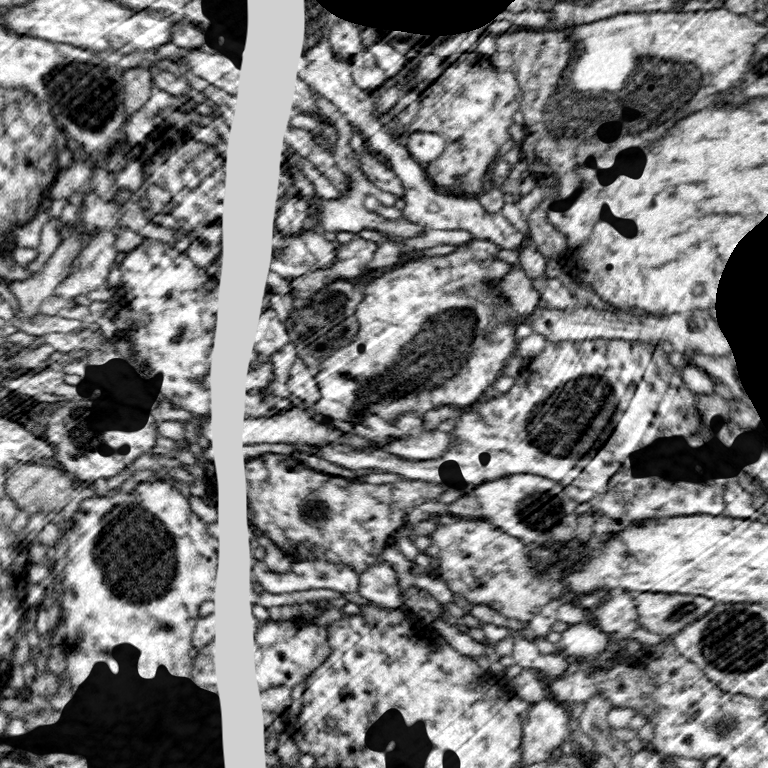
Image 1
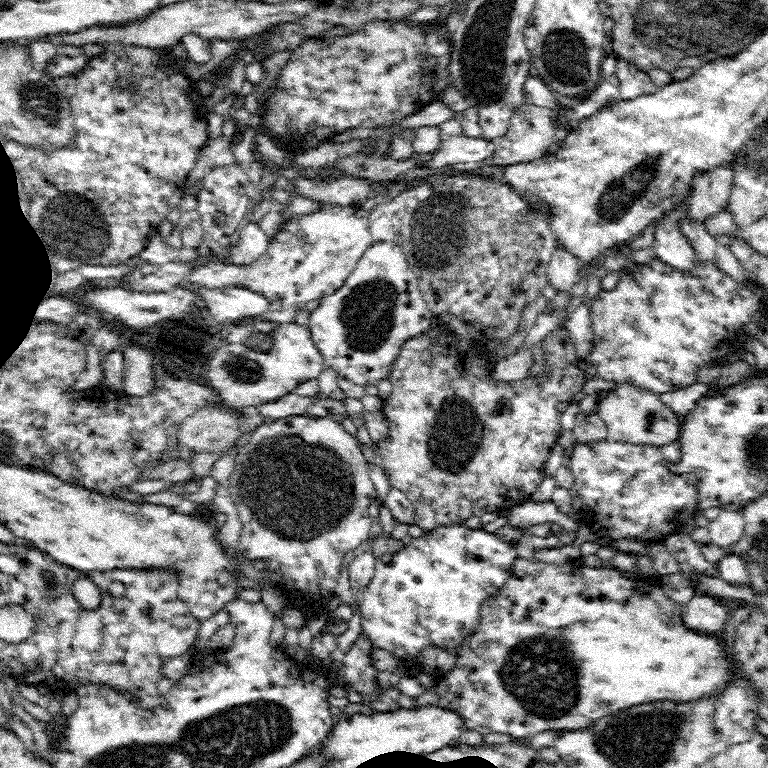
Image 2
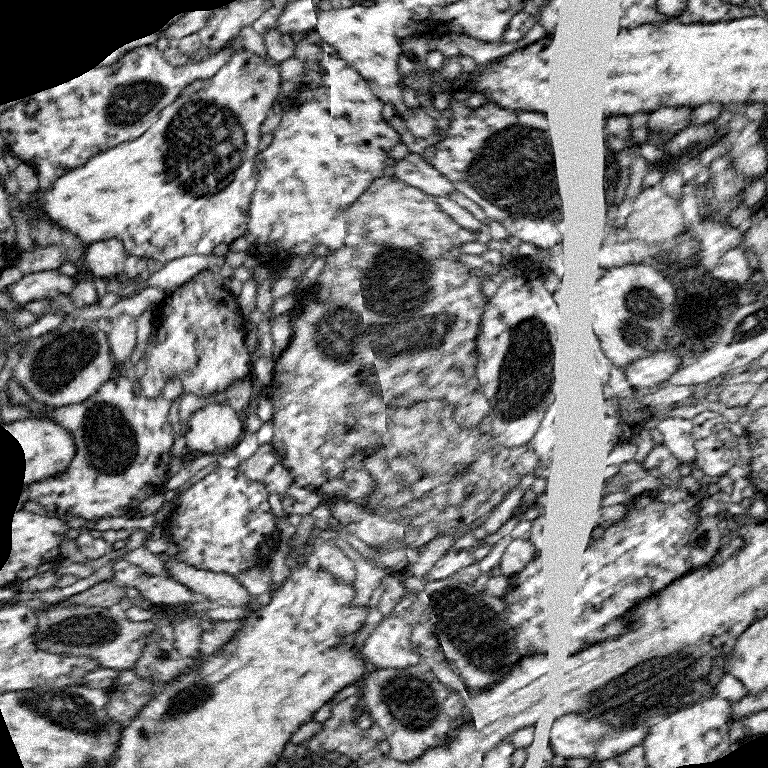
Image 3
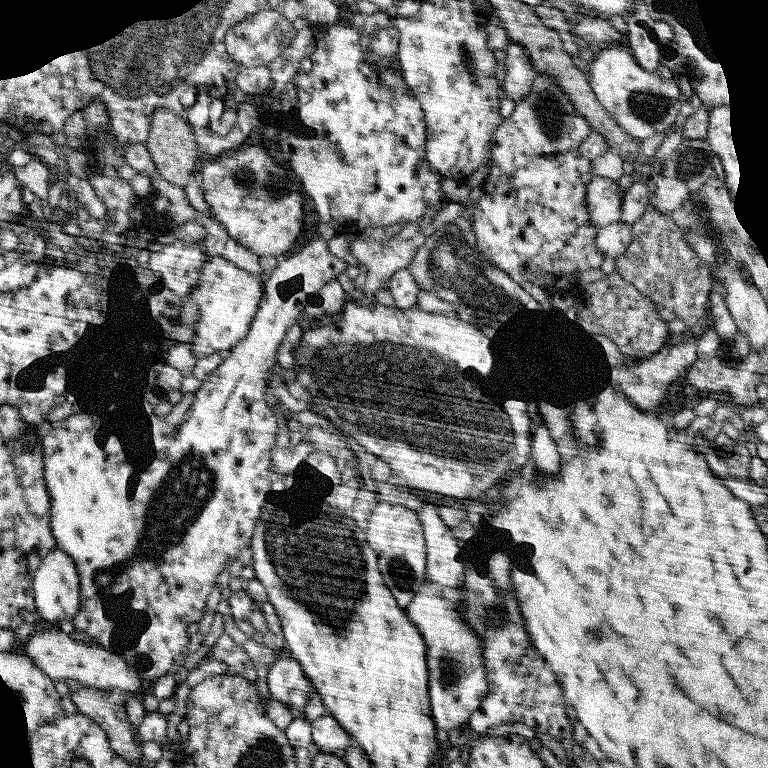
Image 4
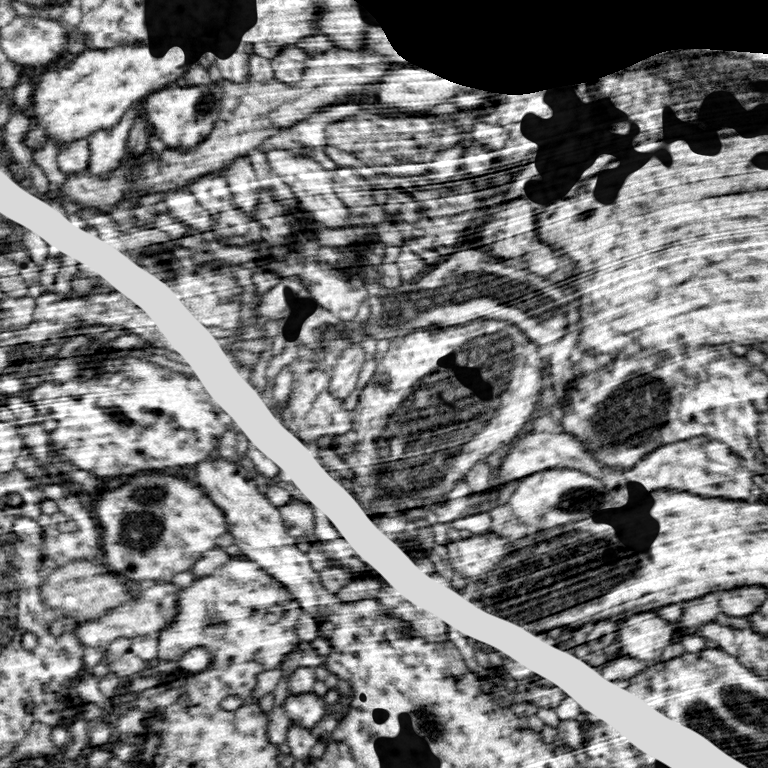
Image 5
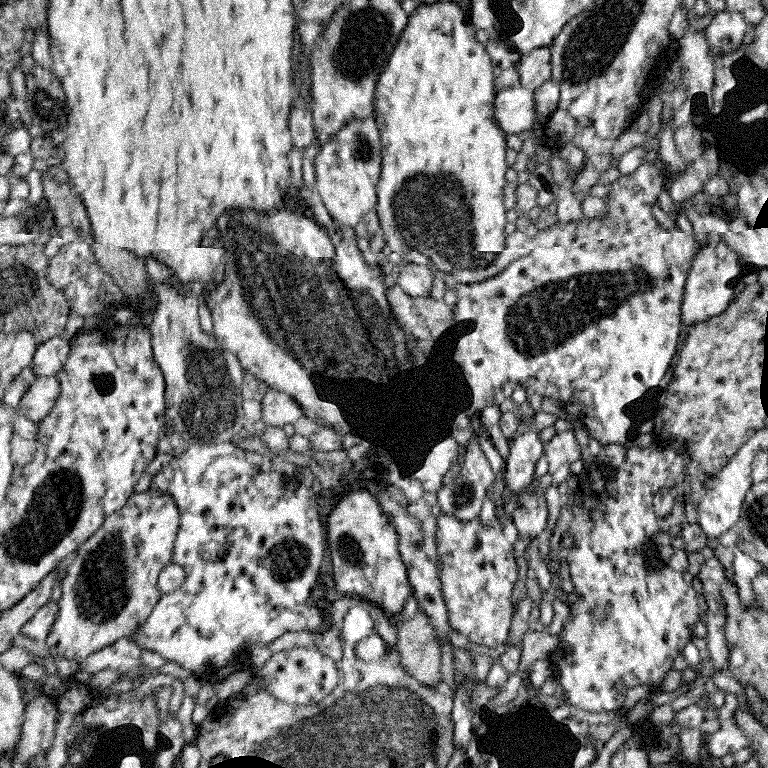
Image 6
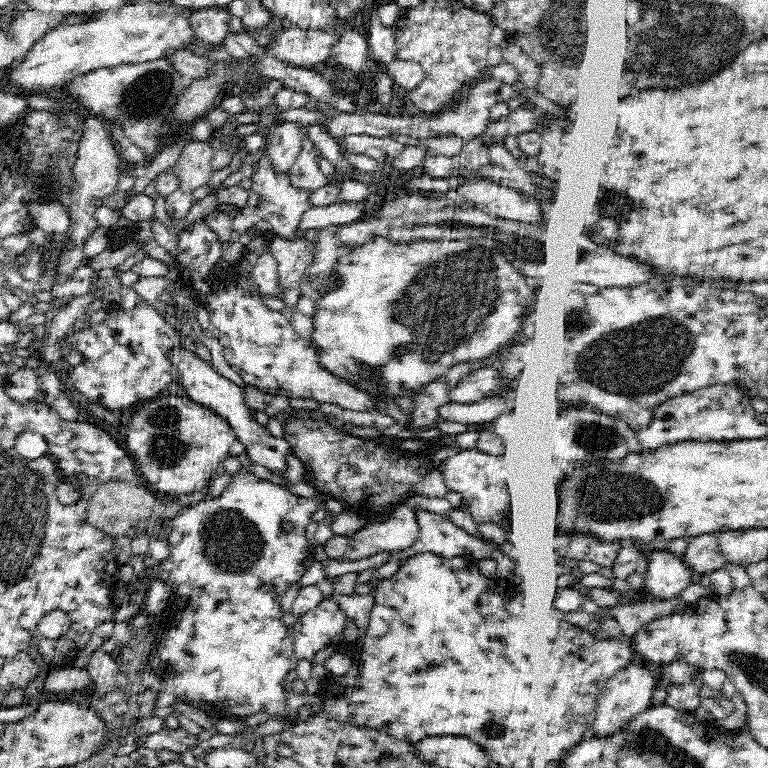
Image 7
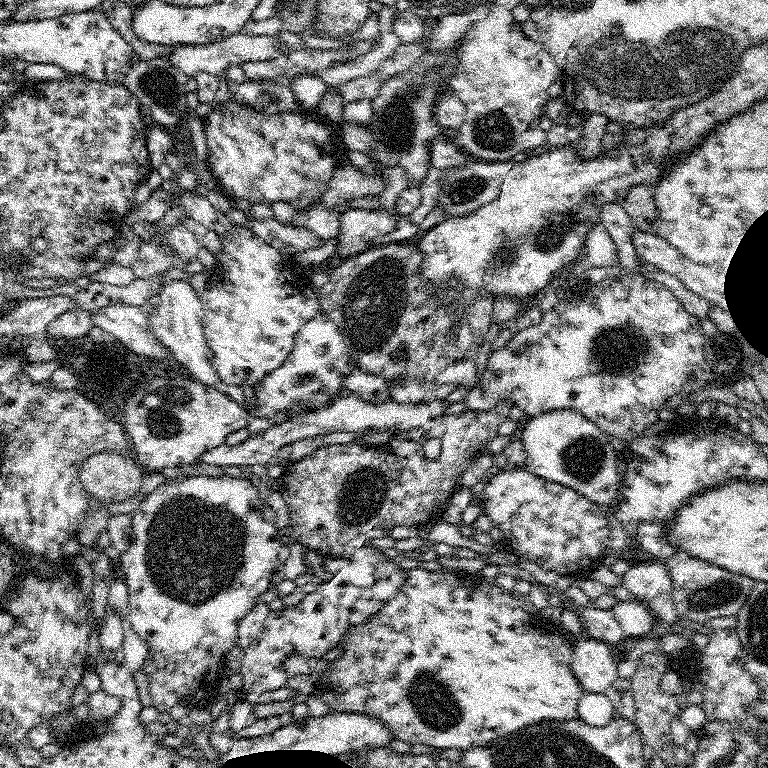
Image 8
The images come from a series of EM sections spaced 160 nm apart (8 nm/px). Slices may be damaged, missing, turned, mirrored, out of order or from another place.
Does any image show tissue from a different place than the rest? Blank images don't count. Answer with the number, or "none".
none

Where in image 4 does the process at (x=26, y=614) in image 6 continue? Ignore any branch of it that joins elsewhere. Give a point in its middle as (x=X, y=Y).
(x=520, y=67)

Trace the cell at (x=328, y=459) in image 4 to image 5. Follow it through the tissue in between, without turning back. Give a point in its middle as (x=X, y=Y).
(x=472, y=556)

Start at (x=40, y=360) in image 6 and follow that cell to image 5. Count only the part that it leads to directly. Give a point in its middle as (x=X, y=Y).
(x=354, y=189)

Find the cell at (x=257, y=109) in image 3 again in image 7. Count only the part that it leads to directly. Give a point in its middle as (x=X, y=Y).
(x=455, y=652)

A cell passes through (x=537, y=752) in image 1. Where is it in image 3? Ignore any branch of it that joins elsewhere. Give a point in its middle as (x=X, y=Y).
(x=109, y=258)

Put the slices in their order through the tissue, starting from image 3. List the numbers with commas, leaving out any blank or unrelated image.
3, 2, 8, 1, 7, 5, 4, 6

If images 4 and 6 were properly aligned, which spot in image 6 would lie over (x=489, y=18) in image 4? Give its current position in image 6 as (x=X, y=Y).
(x=60, y=621)

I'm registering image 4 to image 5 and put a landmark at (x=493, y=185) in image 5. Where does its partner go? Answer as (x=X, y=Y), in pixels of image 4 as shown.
(x=651, y=371)

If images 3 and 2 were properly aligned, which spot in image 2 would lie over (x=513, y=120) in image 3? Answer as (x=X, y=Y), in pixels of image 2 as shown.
(x=279, y=546)

